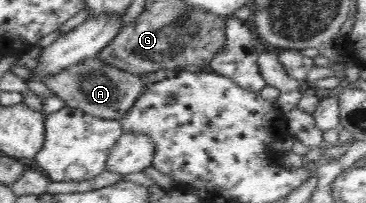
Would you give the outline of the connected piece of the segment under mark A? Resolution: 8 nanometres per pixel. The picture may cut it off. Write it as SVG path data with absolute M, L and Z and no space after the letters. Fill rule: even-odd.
M97 57L66 67L54 76L46 76L46 78L33 76L31 80L42 81L53 91L54 95L59 96L65 102L66 107L84 111L93 117L112 120L120 120L133 107L143 87L139 75L104 64Z

